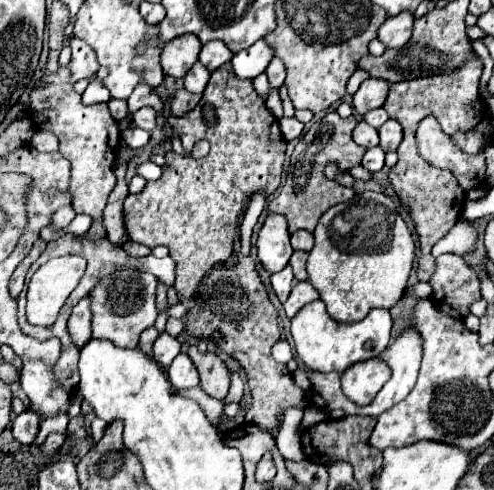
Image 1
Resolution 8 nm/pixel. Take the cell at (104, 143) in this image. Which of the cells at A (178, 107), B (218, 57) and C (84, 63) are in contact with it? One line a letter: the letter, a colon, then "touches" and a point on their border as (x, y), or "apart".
A: apart
B: apart
C: touches (68, 75)

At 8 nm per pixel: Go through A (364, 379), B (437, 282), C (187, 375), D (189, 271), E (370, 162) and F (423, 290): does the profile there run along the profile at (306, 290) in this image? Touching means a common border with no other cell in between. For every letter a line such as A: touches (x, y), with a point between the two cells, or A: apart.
A: apart
B: apart
C: apart
D: apart
E: apart
F: apart

